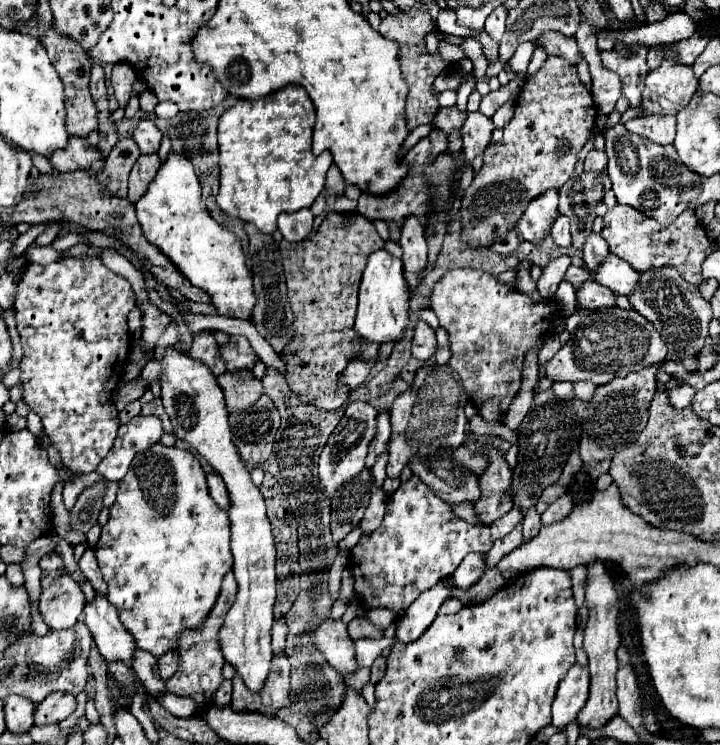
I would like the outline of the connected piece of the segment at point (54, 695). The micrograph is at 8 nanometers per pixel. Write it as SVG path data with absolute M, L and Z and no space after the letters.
M51 692L43 702L35 706L35 726L49 726L65 720L75 710L75 696L65 692Z

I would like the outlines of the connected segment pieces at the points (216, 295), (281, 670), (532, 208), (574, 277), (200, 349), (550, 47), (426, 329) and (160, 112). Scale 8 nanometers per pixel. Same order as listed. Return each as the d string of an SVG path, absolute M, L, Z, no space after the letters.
M169 152L145 194L135 202L135 210L145 238L159 246L159 250L167 254L167 258L185 274L187 280L191 280L193 286L203 288L211 296L211 302L219 314L233 318L251 316L255 294L241 242L235 238L235 234L209 216L201 200L199 178L189 158Z
M283 652L273 654L271 672L259 692L251 692L239 674L233 676L233 700L231 708L255 710L265 716L273 716L277 708L291 704L289 700L289 660Z
M547 190L535 200L531 200L519 218L517 232L531 242L539 242L551 230L553 220L559 216L557 212L557 190Z
M569 266L569 268L567 268L567 272L565 272L565 278L563 278L563 280L571 282L575 288L579 288L579 284L583 284L583 280L589 280L589 278L593 278L593 274L591 274L591 272L587 272L585 268Z
M209 330L195 334L195 342L193 342L193 346L191 346L191 350L187 354L191 358L197 358L203 364L207 364L213 370L215 376L219 376L219 374L225 372L225 362L221 360L217 340L215 340L215 336Z
M543 32L543 34L535 40L535 44L541 46L547 54L563 56L565 60L571 60L573 64L577 64L579 58L581 58L581 52L579 52L579 48L577 48L575 38L563 36L563 34L559 34L559 32Z
M419 320L415 324L415 328L413 328L413 340L411 340L411 354L413 354L413 358L417 358L417 360L431 358L435 354L435 350L437 350L435 344L437 342L435 342L433 328L427 322Z
M171 100L159 102L157 108L155 108L155 114L157 114L159 118L173 118L177 112L179 112L179 106L177 106L175 102L171 102Z

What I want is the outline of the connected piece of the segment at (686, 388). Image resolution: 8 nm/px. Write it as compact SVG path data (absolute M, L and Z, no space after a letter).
M681 384L673 390L669 390L669 398L671 398L671 404L675 408L683 408L683 406L691 406L693 404L693 396L695 396L695 388L691 384Z

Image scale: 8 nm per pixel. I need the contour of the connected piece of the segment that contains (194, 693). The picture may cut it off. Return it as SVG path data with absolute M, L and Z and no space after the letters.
M229 570L223 578L223 586L221 586L221 592L217 596L217 602L215 606L211 608L211 612L207 614L207 618L203 620L203 624L199 628L189 628L189 630L183 630L179 634L179 646L177 646L177 654L179 654L179 668L177 672L165 682L165 688L167 692L171 694L177 694L177 696L187 696L187 698L193 698L197 700L197 714L195 716L203 716L205 710L211 706L211 700L217 692L217 688L221 686L223 682L223 674L221 674L221 666L223 666L223 654L219 652L219 638L217 638L217 632L225 620L225 612L233 606L235 602L235 594L237 594L237 584L235 584L235 578L233 578L233 572Z

